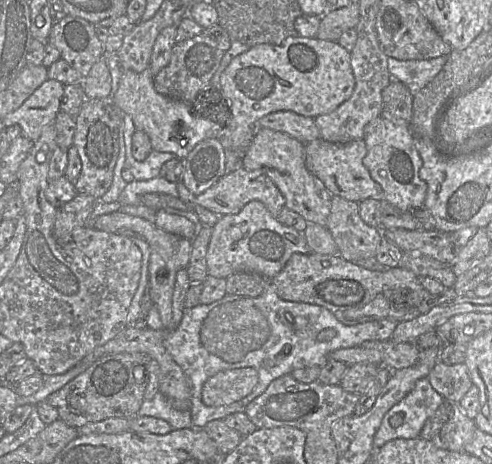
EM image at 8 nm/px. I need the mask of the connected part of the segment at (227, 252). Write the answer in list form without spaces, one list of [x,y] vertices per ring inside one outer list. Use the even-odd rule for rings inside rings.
[[[251,201],[237,214],[219,217],[212,227],[206,254],[207,273],[224,278],[238,272],[257,273],[267,280],[275,277],[294,253],[311,252],[304,232],[282,224],[260,201]]]

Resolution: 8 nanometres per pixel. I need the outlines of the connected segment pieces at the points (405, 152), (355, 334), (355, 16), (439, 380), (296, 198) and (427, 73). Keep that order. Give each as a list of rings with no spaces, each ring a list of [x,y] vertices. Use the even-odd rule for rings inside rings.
[[[381,114],[365,127],[363,140],[367,147],[363,164],[372,179],[381,185],[382,199],[400,210],[424,208],[427,184],[419,176],[423,161],[416,148],[410,125]]]
[[[270,281],[263,293],[257,297],[226,294],[220,300],[211,304],[199,303],[191,309],[185,310],[180,324],[169,330],[164,340],[164,346],[174,361],[182,368],[192,384],[191,397],[191,421],[193,428],[203,428],[208,422],[224,419],[226,412],[235,409],[243,399],[225,406],[209,407],[201,399],[202,387],[207,379],[216,373],[234,368],[251,367],[257,370],[259,380],[254,390],[249,394],[250,398],[260,391],[265,391],[268,385],[275,379],[290,374],[292,371],[310,366],[322,367],[329,355],[342,348],[358,347],[364,342],[376,340],[377,321],[364,322],[356,325],[345,325],[328,309],[304,302],[291,302],[281,299]],[[325,328],[333,328],[336,335],[330,341],[319,341],[318,334]]]
[[[351,4],[347,7],[334,10],[321,17],[316,38],[338,42],[345,31],[356,28],[359,19],[358,4]]]
[[[438,361],[427,376],[445,402],[459,403],[473,385],[465,363],[447,365]]]
[[[257,127],[242,159],[242,167],[247,170],[262,170],[265,172],[285,197],[286,208],[299,213],[308,223],[327,226],[333,195],[322,181],[307,168],[304,147],[305,144],[283,132]]]
[[[447,55],[425,60],[397,60],[388,57],[387,65],[392,80],[406,85],[412,92],[431,82],[448,60]]]

